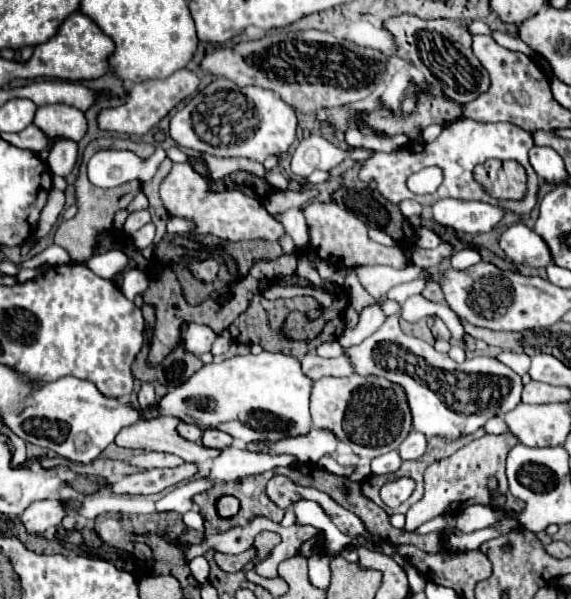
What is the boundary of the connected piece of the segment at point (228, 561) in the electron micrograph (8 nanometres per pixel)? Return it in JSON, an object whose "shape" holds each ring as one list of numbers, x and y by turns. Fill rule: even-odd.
{"shape":[[250,548,250,550,238,555,226,555,215,552,214,560,223,571,234,573,242,570,246,564,250,564,254,560,254,556,256,556,256,550]]}

